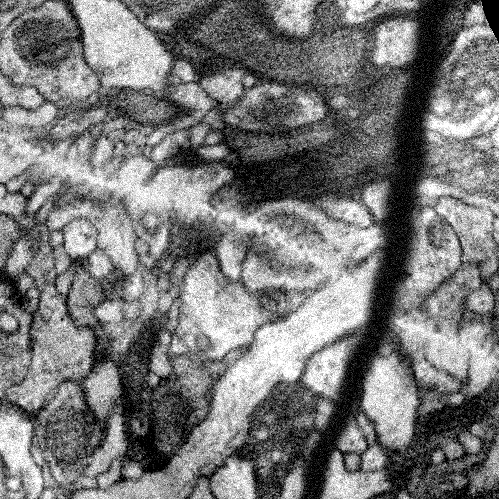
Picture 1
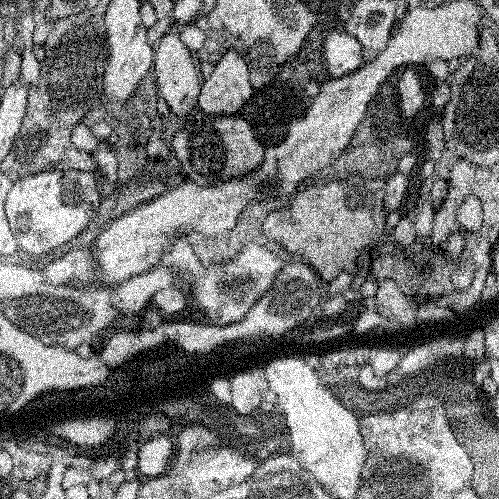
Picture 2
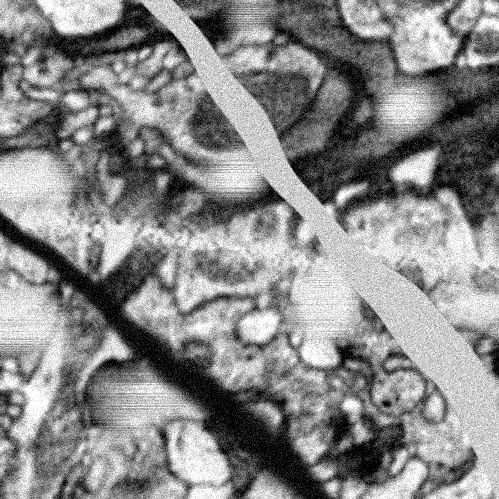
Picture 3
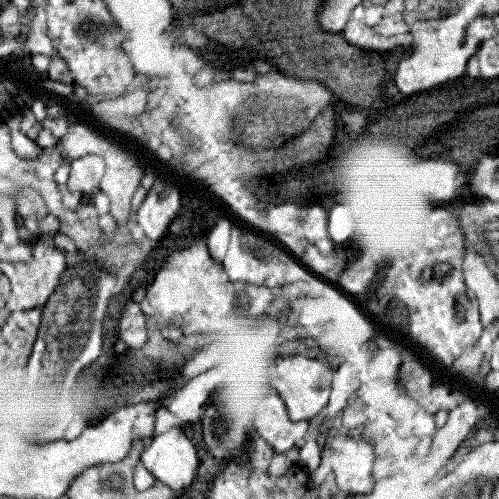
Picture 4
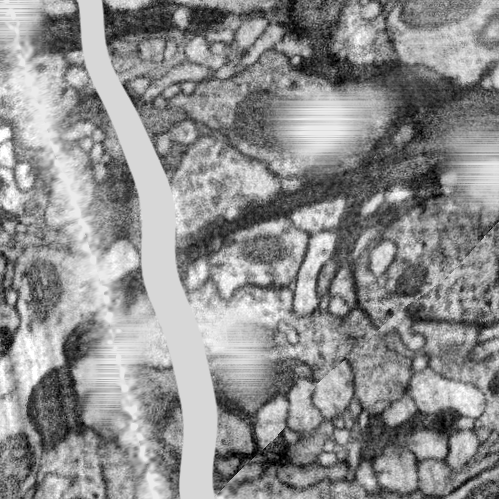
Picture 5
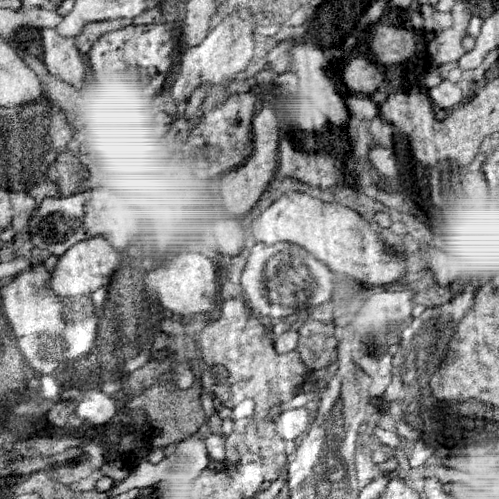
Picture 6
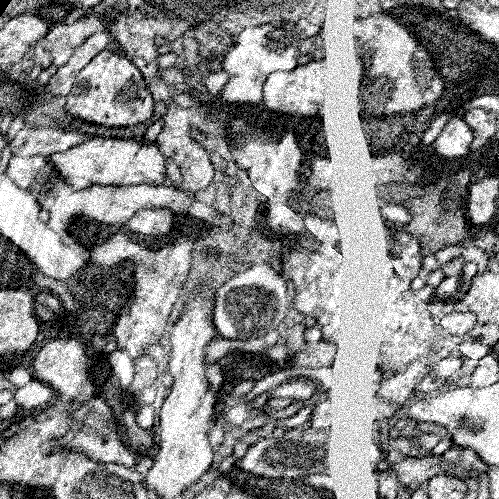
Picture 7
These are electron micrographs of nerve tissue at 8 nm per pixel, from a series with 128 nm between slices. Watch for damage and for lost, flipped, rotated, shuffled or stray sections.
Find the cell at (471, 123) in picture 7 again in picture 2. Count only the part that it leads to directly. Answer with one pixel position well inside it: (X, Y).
(370, 21)

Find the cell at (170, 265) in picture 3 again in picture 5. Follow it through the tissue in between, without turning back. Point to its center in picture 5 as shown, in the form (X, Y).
(199, 273)

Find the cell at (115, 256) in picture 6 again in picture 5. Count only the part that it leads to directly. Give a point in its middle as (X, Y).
(270, 427)

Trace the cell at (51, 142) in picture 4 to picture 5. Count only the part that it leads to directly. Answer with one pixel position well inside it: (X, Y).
(24, 172)

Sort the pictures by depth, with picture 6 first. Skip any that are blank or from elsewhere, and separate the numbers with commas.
6, 7, 2, 1, 4, 3, 5

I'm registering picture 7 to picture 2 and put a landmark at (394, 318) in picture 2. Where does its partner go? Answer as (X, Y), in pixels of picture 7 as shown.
(323, 374)

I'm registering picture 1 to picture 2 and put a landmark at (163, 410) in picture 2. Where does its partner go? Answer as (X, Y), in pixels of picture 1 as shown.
(317, 58)

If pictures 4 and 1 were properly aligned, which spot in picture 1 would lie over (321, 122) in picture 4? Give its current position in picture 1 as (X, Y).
(329, 111)

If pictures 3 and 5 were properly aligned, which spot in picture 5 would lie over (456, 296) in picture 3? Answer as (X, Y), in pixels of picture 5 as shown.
(483, 286)

